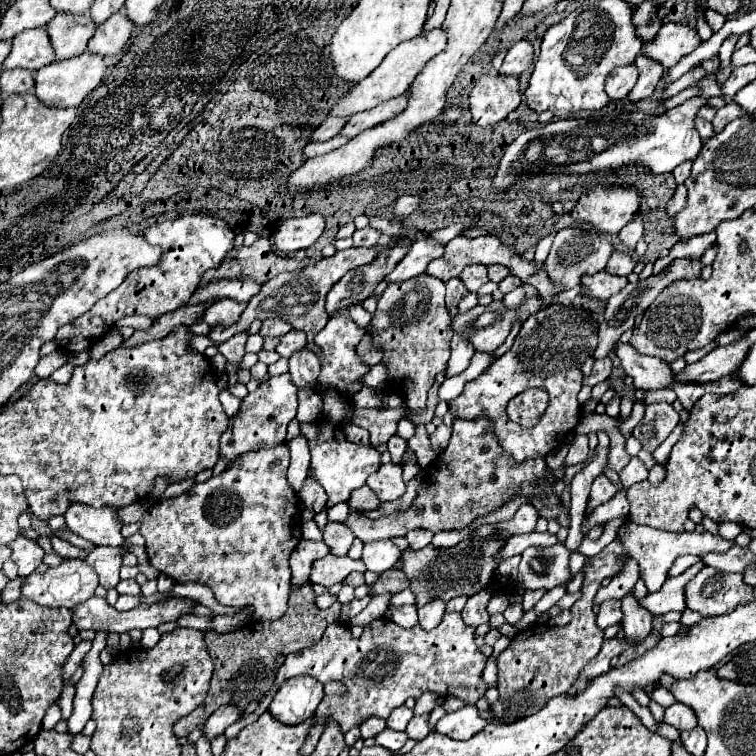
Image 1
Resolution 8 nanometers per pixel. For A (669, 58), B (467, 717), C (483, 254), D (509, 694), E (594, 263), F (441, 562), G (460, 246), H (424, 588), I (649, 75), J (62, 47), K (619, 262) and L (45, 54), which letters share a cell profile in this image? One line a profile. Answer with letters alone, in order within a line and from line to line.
A
B
C G
D
E
F H
I
J
K
L

